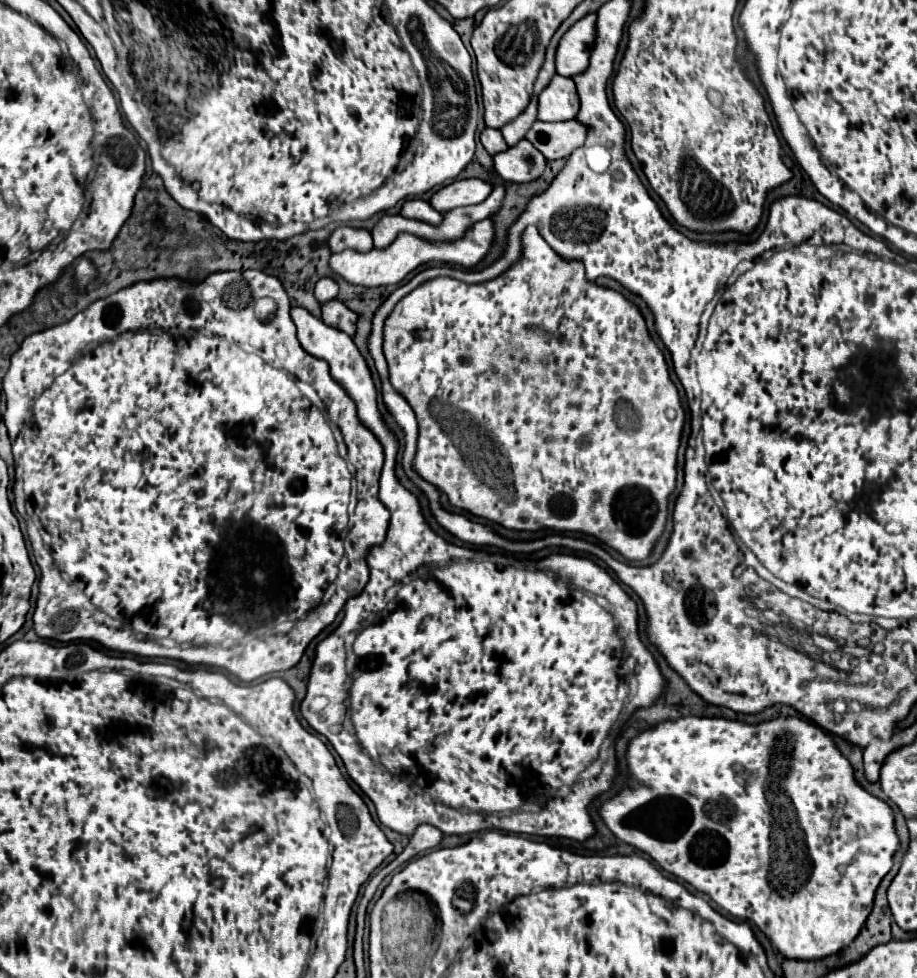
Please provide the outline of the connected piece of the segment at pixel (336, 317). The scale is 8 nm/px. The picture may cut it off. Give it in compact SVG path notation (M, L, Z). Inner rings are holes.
M330 300L322 304L322 322L346 332L348 336L354 336L356 332L356 314L348 310L340 300Z

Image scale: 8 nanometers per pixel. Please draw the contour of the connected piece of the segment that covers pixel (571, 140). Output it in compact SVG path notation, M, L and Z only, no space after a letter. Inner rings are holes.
M576 120L568 122L540 122L526 132L526 140L546 156L546 160L568 158L576 148L580 148L586 140L586 126Z

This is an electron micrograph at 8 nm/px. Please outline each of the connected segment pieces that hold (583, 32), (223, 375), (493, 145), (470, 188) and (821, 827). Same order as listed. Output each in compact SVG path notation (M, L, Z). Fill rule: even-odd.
M588 14L582 22L576 22L560 40L556 50L556 74L576 76L588 66L590 48L596 38L596 14Z
M238 270L238 272L214 272L214 274L208 274L202 282L182 282L180 278L158 278L158 280L148 280L148 282L144 282L144 280L142 280L142 282L136 282L136 284L128 286L128 288L122 288L122 290L118 290L118 292L114 292L114 294L106 296L106 298L96 300L96 302L94 302L94 304L90 304L84 312L76 314L72 320L68 320L68 322L64 322L64 324L58 324L58 326L52 326L52 328L48 328L46 332L36 332L36 334L28 336L28 338L22 342L22 346L20 346L20 348L12 354L12 364L10 364L10 368L8 368L6 376L4 376L4 394L6 394L6 412L4 412L2 420L4 420L6 428L8 428L8 436L10 436L9 439L15 462L15 480L12 490L14 495L14 506L26 524L28 539L32 542L32 552L34 552L36 564L40 566L41 572L41 577L39 579L38 600L36 600L36 610L34 610L34 630L36 630L36 634L38 634L40 638L50 638L50 640L56 640L56 642L89 640L99 643L102 647L107 648L108 650L136 654L136 656L144 656L144 658L174 658L174 660L182 660L182 662L192 664L192 666L196 666L196 664L218 666L218 668L228 670L230 674L234 674L234 676L236 676L236 678L240 678L242 682L254 682L254 680L258 680L258 678L262 678L262 676L266 676L266 674L284 672L284 670L290 670L292 666L296 666L296 664L300 662L300 658L302 658L302 654L304 654L306 646L310 644L310 640L314 640L314 638L316 638L316 636L318 636L318 634L320 634L326 626L330 626L330 624L334 622L334 618L336 618L336 616L338 616L338 612L344 608L344 604L346 604L346 600L348 600L348 598L352 598L352 596L360 594L360 592L364 590L364 586L368 584L368 574L370 574L370 570L368 570L366 558L368 558L368 554L370 554L370 550L372 550L374 546L380 546L380 544L384 542L384 538L386 538L386 530L388 530L388 522L390 522L390 510L388 510L382 502L378 502L378 480L380 480L380 470L382 470L382 464L384 464L384 450L382 450L382 444L378 442L378 438L376 438L376 436L374 436L374 434L372 434L372 432L370 432L370 430L368 430L368 428L360 422L358 412L356 412L356 404L354 404L354 400L348 396L348 392L344 390L344 386L342 386L340 382L336 382L336 380L330 376L330 368L328 368L328 364L326 364L324 360L318 360L318 358L310 356L310 354L308 354L308 352L304 352L304 348L300 346L300 342L298 342L298 338L296 338L296 326L294 326L294 322L292 322L292 318L290 318L290 300L288 300L288 294L286 294L286 290L284 290L282 282L280 282L276 276L264 274L264 272L260 272L260 270ZM266 296L276 300L276 304L278 304L278 312L274 314L274 318L272 318L272 320L268 320L268 322L260 322L260 320L256 318L256 314L254 314L254 304L256 304L260 298L266 298ZM116 336L120 336L120 338L122 338L122 342L118 342L118 344L116 344L116 342L104 342L104 340L114 340ZM98 340L102 342L102 346L86 346L86 344L90 344L90 342L98 342ZM319 396L322 400L324 400L324 402L326 402L328 412L330 412L330 418L332 418L332 420L340 426L340 430L342 430L342 434L344 434L344 442L346 442L346 446L348 446L348 456L350 456L350 462L352 462L352 464L354 464L354 468L356 468L356 479L352 479L352 476L350 476L350 470L346 468L346 460L344 460L344 458L340 458L340 454L338 454L338 442L336 442L336 438L334 438L334 434L332 434L332 428L330 428L328 420L326 420L326 418L324 418L324 414L322 414L320 410L316 410L316 408L312 406L312 402L306 398ZM356 480L358 480L358 506L356 506L357 504L348 505L348 500L350 500L350 498L352 499L353 497L354 500L357 499ZM348 510L349 513L354 511L354 514L350 516L348 536L346 536ZM43 535L48 535L46 544L43 541ZM194 544L216 544L216 546L212 546L212 548L218 548L218 550L216 550L216 554L210 554L210 546L206 546L206 548L204 548L204 546L194 546ZM334 580L336 580L336 594L334 594L328 602L322 602L322 604L320 604L320 600L322 600L322 596L324 596L324 590L326 590L326 588L328 588ZM85 595L88 596L88 600L96 606L96 609L98 608L98 610L102 610L104 613L106 612L105 614L108 614L110 617L112 616L112 618L116 618L116 620L122 620L122 622L125 622L126 625L123 628L113 629L108 626L98 624L92 616L78 616L78 610L84 610L84 606L86 606ZM286 620L292 620L292 622L296 622L296 620L298 620L298 622L296 622L298 626L296 626L290 634L286 634L286 636L280 636L280 634L278 634L278 636L274 636L274 638L265 638L265 628L262 629L262 632L258 633L258 631L261 630L258 626L262 626L262 624L280 624L280 622L286 622ZM167 638L174 640L174 642L165 641L164 639Z
M484 128L482 134L480 134L480 142L482 142L482 146L486 148L486 152L490 156L494 156L500 150L506 150L508 148L506 142L504 142L504 138L502 138L502 134L498 130L494 130L494 128Z
M468 178L468 180L458 180L458 182L452 182L452 184L440 188L430 198L430 204L434 210L444 214L458 206L480 204L490 196L490 192L492 192L490 182L480 180L480 178Z
M684 716L676 720L664 720L654 728L634 736L628 742L626 764L628 786L598 806L600 818L618 840L624 840L626 844L642 852L648 852L662 870L672 872L676 878L687 882L692 889L708 894L730 916L754 922L778 948L778 952L782 952L790 960L820 960L838 954L858 936L872 910L876 888L882 882L882 878L890 872L892 858L900 850L900 840L894 828L892 808L884 800L868 794L856 782L852 764L836 748L832 736L826 734L820 726L796 716L780 716L760 724L746 724L726 718Z

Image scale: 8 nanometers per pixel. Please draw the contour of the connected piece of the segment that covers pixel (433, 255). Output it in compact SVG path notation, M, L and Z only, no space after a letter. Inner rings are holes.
M480 220L480 222L472 224L468 228L468 232L460 240L454 240L454 242L426 242L418 236L402 232L386 248L374 248L370 252L344 250L344 252L332 254L330 268L350 284L368 286L368 288L388 286L388 284L398 284L408 272L412 272L420 264L428 264L428 262L446 262L446 264L458 264L464 268L472 268L486 256L486 252L492 246L492 238L494 238L494 226L490 220Z

